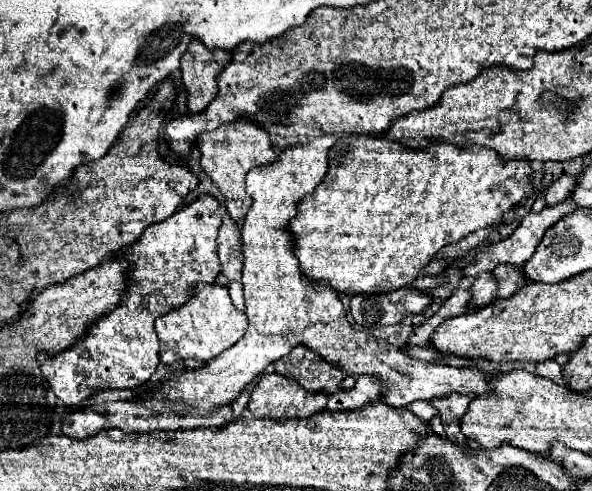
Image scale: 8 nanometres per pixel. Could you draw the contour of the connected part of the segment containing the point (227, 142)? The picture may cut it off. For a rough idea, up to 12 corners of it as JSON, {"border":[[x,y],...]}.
{"border":[[248,115],[196,137],[202,169],[242,221],[252,167],[276,159]]}

